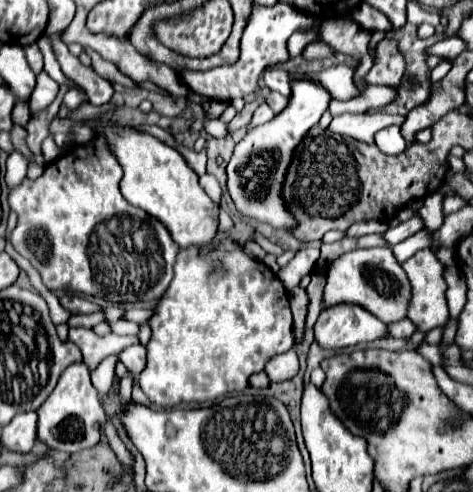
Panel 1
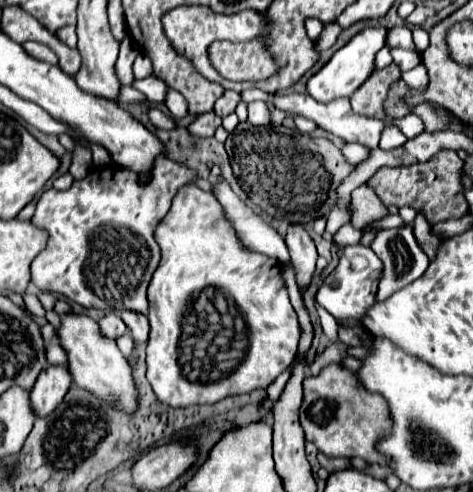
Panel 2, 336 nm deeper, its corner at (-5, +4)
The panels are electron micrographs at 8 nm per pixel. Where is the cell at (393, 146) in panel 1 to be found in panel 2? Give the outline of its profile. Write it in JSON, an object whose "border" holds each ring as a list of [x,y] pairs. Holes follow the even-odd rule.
{"border":[[[386,128],[386,130],[382,132],[382,138],[380,138],[380,148],[392,150],[392,148],[402,146],[406,140],[408,140],[408,138],[406,138],[402,132],[398,132],[398,128]]]}

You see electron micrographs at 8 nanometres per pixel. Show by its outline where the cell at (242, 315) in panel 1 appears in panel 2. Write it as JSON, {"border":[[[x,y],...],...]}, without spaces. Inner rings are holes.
{"border":[[[184,186],[182,190],[178,190],[176,198],[174,198],[174,206],[170,208],[170,212],[166,214],[166,218],[158,224],[158,230],[154,234],[158,238],[158,244],[162,246],[162,262],[158,266],[158,270],[154,272],[154,278],[148,286],[148,322],[150,322],[150,338],[148,338],[148,352],[146,352],[146,364],[148,364],[148,382],[152,384],[158,400],[162,404],[168,406],[190,406],[190,404],[214,404],[220,402],[222,398],[234,396],[234,394],[246,394],[258,388],[268,388],[268,384],[278,378],[294,360],[296,350],[298,350],[298,340],[300,340],[300,324],[298,324],[298,316],[294,306],[290,304],[290,296],[280,272],[280,266],[274,258],[268,258],[260,252],[254,252],[250,248],[246,248],[236,230],[232,228],[232,222],[226,218],[224,208],[220,206],[220,202],[214,198],[214,194],[200,190],[198,186]],[[216,292],[216,298],[206,298],[200,300],[202,294]]]}

